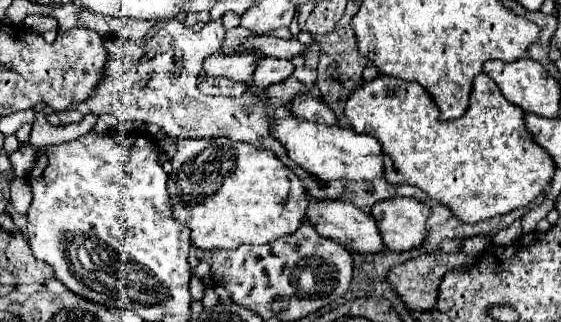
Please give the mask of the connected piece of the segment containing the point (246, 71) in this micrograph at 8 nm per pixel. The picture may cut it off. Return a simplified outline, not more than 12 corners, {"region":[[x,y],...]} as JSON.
{"region":[[210,56],[203,62],[204,76],[224,76],[248,82],[260,56]]}

